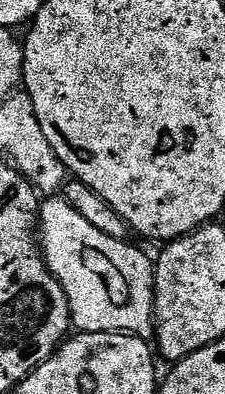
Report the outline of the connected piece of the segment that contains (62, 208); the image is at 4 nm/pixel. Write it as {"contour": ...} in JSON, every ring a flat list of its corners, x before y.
{"contour":[[50,195,41,202,38,223,40,248,46,266,64,287,68,295,72,325,80,333,133,333,147,339,154,336,154,261,142,249,130,245,129,240,112,239,104,231,92,227,80,211,66,202,65,196]]}

